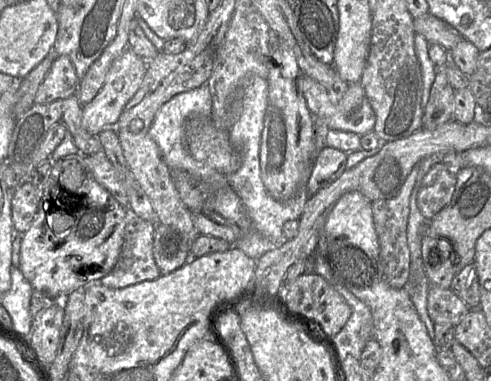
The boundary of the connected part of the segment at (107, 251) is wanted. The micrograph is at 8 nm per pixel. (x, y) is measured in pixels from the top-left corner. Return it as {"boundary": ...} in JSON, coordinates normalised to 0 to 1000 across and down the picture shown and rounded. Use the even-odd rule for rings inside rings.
{"boundary":[[[126,420],[120,425],[106,423],[102,465],[96,472],[96,480],[90,483],[90,493],[84,504],[84,525],[77,533],[75,556],[69,567],[65,588],[61,598],[47,612],[45,617],[45,635],[41,651],[41,690],[39,706],[55,732],[55,738],[63,745],[69,761],[77,761],[88,766],[90,772],[98,774],[104,782],[130,782],[136,774],[157,759],[171,759],[185,743],[202,743],[204,735],[214,727],[220,717],[236,696],[240,677],[244,672],[248,638],[251,638],[251,614],[253,614],[253,596],[255,596],[255,572],[257,572],[257,546],[248,541],[212,491],[208,491],[202,480],[198,480],[185,457],[175,457],[165,488],[153,501],[138,501],[128,496],[120,486],[120,467],[126,449],[128,430]]]}

